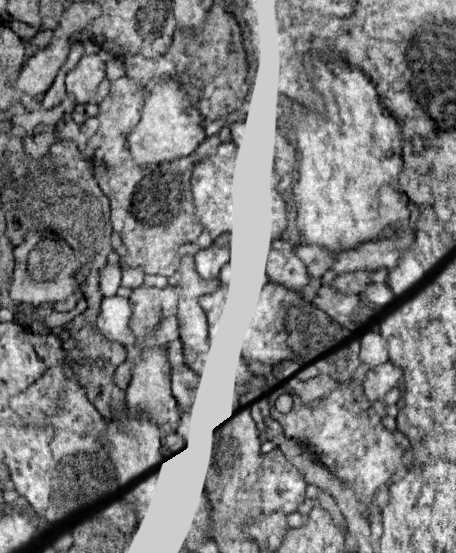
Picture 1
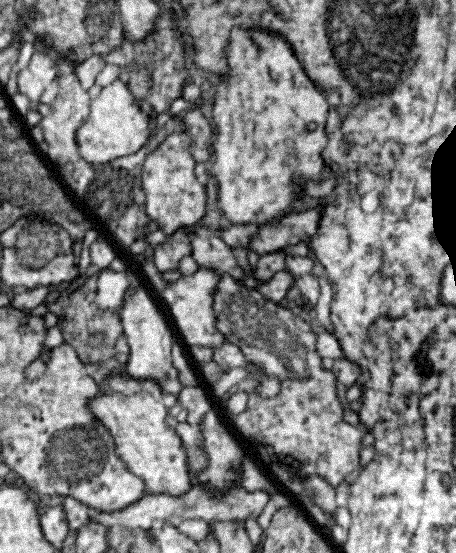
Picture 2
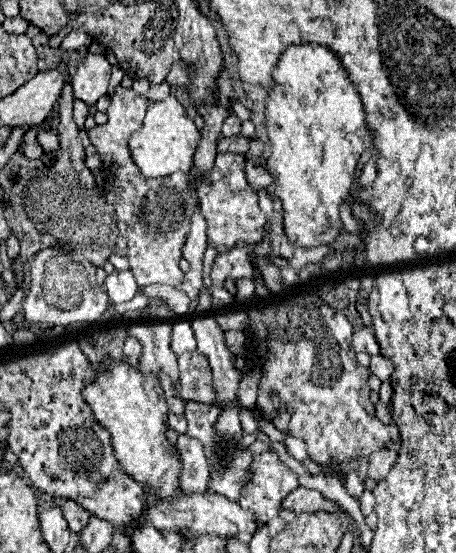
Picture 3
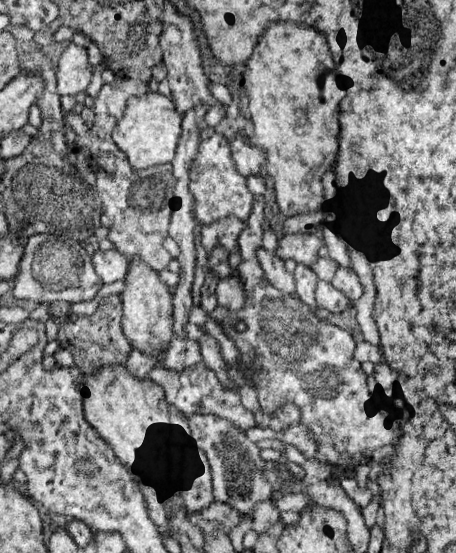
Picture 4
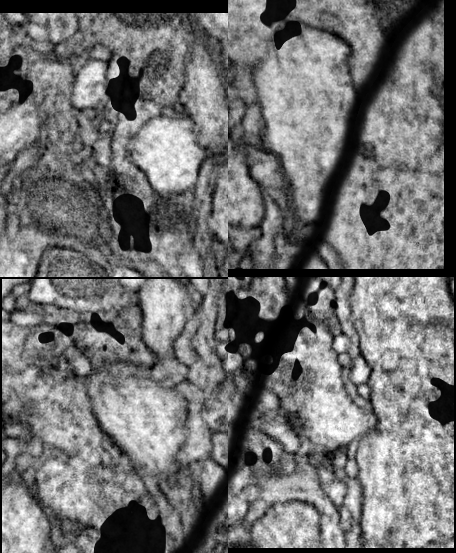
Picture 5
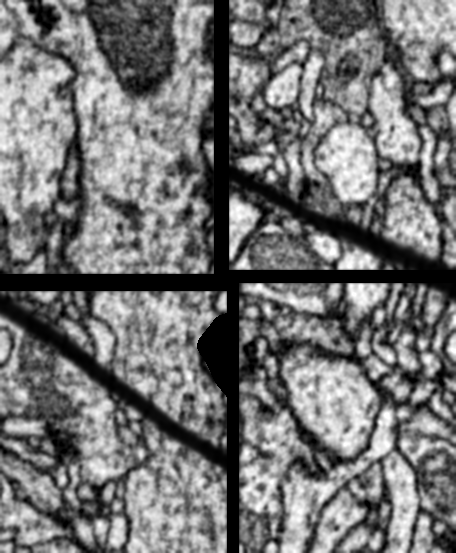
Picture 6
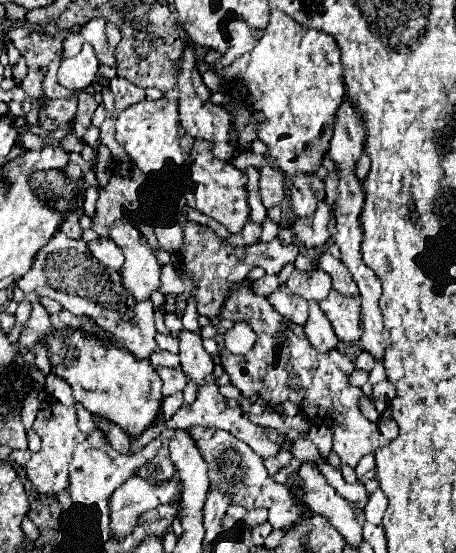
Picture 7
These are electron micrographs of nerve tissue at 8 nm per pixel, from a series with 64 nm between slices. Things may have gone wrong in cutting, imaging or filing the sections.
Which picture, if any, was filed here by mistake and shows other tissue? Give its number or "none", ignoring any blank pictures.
none

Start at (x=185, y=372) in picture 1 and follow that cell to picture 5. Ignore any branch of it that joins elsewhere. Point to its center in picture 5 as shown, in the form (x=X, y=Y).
(x=224, y=412)

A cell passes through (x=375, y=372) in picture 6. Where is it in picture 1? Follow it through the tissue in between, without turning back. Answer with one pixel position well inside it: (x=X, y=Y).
(x=121, y=377)

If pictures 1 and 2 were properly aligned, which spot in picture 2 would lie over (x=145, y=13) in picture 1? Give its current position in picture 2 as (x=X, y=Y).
(x=93, y=8)

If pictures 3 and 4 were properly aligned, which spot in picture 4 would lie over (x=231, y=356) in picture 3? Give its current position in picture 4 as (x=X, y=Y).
(x=234, y=367)

